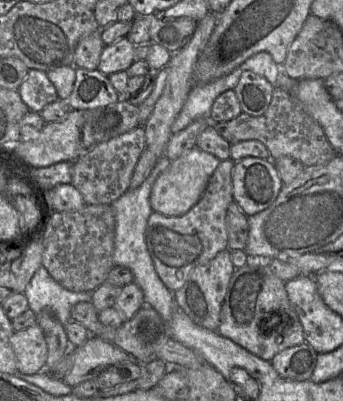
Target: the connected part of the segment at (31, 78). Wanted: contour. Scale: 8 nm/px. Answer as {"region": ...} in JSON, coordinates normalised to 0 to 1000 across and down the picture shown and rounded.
{"region":[[[87,172],[50,224],[85,277],[117,282],[125,269],[172,247],[155,207],[134,180]]]}

